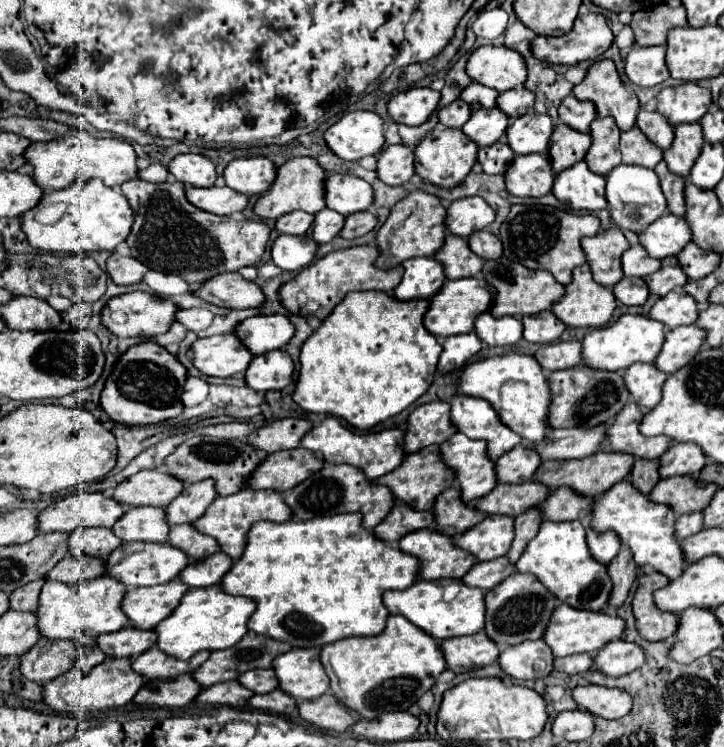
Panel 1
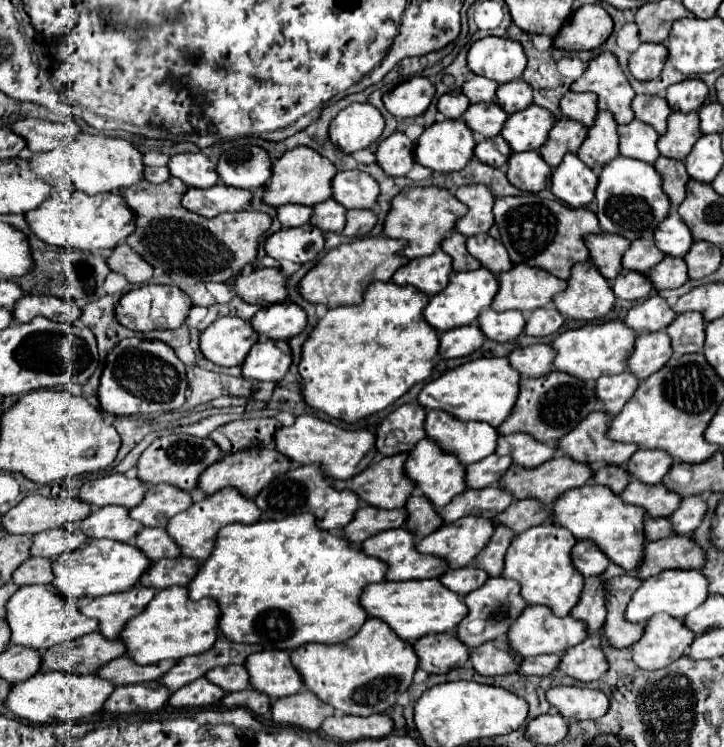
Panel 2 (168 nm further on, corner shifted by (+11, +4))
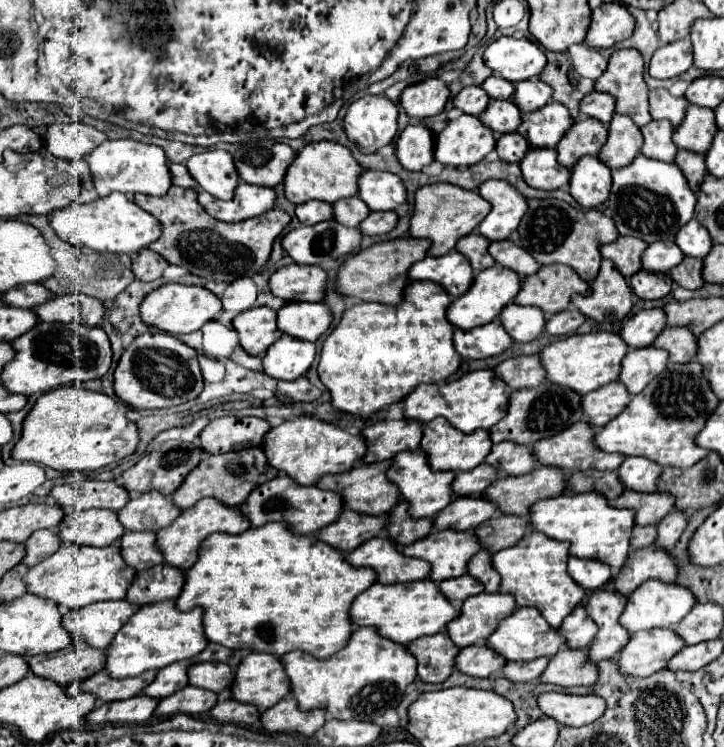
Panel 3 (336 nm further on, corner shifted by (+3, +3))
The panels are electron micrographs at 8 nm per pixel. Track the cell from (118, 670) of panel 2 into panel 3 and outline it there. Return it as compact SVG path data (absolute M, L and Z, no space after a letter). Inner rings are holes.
M104 671L84 679L84 681L76 681L72 685L68 685L68 693L72 697L76 697L78 693L92 693L98 697L98 703L110 703L110 701L122 701L128 697L134 697L140 693L140 689L144 689L146 685L150 685L156 677L156 671L148 671L142 673L140 677L128 677L128 679L112 679L108 677Z

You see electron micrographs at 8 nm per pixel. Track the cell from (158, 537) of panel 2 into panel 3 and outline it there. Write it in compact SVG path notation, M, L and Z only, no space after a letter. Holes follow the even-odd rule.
M126 531L118 541L120 553L128 565L136 571L150 569L154 565L160 565L162 553L156 549L156 533L132 533Z

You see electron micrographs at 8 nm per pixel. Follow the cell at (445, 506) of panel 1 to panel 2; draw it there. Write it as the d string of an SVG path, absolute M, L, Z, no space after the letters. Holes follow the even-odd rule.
M412 494L406 502L406 510L408 510L406 528L416 536L416 540L422 540L424 536L428 536L430 532L436 532L436 528L444 524L438 510L422 494Z

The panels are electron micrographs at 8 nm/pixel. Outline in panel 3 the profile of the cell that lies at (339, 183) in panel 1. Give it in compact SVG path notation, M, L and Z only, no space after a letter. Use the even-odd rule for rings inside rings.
M364 171L358 185L358 195L370 211L394 211L408 199L404 183L394 173Z

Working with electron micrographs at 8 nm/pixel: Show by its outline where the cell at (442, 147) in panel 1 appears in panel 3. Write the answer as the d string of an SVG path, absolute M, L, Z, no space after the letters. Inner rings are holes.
M460 115L436 135L436 161L446 167L470 167L480 163L494 147L494 133L480 117Z

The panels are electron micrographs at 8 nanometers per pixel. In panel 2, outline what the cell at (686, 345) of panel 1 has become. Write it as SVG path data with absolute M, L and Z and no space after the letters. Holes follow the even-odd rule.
M664 330L660 332L650 332L650 334L640 334L638 340L636 340L636 346L634 346L634 354L630 356L628 360L628 368L640 378L648 378L652 372L658 372L668 360L672 358L672 344L668 340L668 334Z

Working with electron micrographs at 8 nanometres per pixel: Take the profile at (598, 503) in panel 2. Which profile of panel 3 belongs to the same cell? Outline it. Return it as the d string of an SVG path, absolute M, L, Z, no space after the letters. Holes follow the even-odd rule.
M562 493L552 499L536 501L530 509L528 525L552 539L568 541L572 557L596 559L612 569L620 569L630 549L634 511L612 507L600 493Z

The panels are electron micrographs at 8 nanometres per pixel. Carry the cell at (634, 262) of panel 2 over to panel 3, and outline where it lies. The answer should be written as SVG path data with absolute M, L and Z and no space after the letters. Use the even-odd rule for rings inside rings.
M656 241L644 251L642 265L650 273L668 273L672 267L680 265L682 259L684 253L680 253L680 247L674 241Z

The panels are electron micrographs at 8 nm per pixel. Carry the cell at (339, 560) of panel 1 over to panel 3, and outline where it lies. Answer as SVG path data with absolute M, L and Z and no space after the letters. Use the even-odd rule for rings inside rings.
M268 523L250 527L240 535L212 533L206 537L198 549L198 561L184 573L184 587L176 599L176 607L178 611L202 607L206 639L228 649L250 649L272 655L298 649L316 659L328 659L348 643L352 633L348 607L374 581L376 573L372 569L348 565L340 551L316 539L316 535L294 535L284 523Z

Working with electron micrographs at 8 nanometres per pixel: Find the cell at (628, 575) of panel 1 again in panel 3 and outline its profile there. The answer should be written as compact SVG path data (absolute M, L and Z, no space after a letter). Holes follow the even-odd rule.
M578 605L574 609L574 613L570 613L562 625L558 627L558 633L564 635L566 639L566 647L572 647L572 649L584 649L588 647L588 643L594 639L594 633L596 633L596 625L590 617L586 617L588 613L584 611L582 605Z

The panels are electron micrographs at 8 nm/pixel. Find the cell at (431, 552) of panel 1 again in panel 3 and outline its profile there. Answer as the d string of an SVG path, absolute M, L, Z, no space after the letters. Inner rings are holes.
M374 537L364 541L364 545L356 547L346 555L346 561L352 567L370 567L378 575L378 583L412 583L418 579L426 579L430 569L422 559L402 557L398 547L388 537Z

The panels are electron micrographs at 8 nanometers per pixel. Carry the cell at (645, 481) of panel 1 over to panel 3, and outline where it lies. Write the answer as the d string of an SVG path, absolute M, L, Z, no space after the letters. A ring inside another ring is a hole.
M576 471L566 479L566 489L574 493L598 491L612 503L622 495L624 485L618 481L614 471Z

